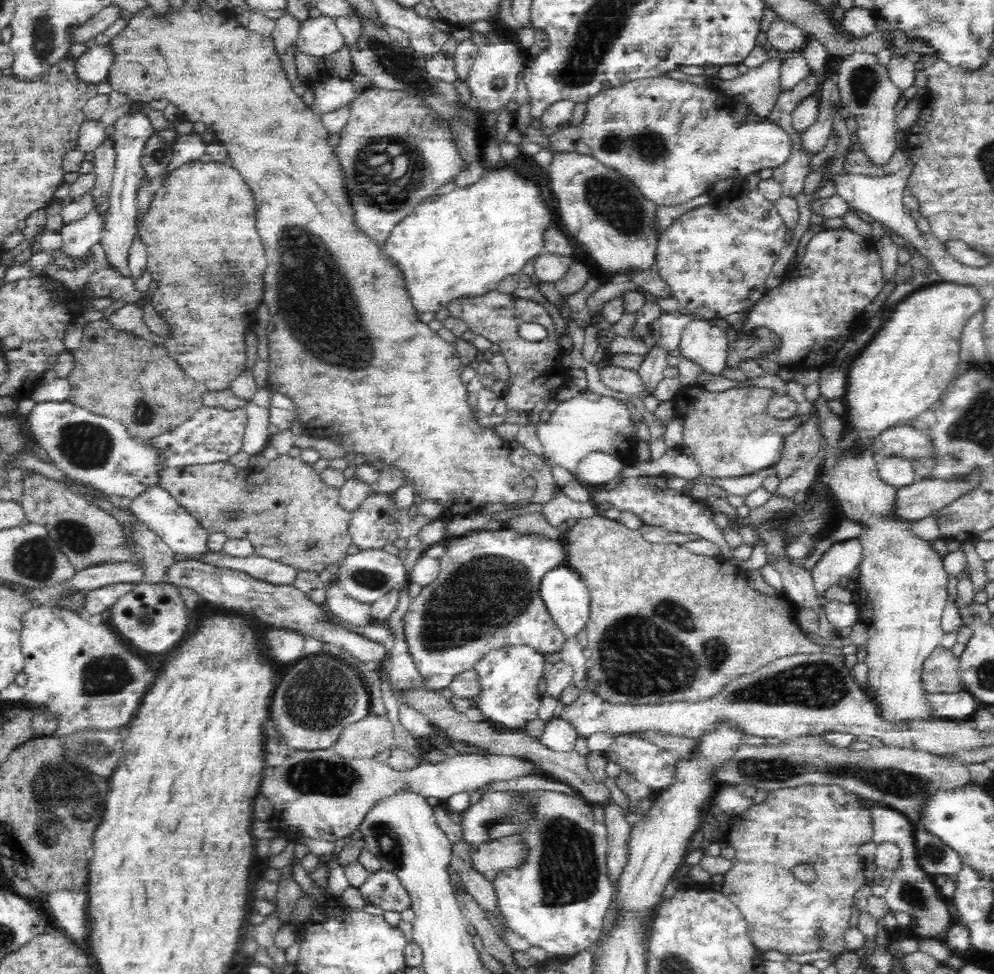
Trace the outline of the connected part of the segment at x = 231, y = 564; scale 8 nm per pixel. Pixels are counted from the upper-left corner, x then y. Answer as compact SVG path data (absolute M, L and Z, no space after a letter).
M212 551L212 554L206 554L204 558L200 558L200 561L210 563L210 565L218 565L218 567L244 571L258 580L273 585L292 585L295 577L295 569L291 566L274 562L264 556L258 556L255 552L246 558L232 558L221 551Z

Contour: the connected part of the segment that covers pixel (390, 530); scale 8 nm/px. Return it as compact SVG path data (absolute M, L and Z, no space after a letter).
M371 493L356 510L351 514L347 533L350 535L351 544L360 550L383 549L386 544L394 543L399 538L410 538L426 523L432 521L421 513L410 517L406 508L398 509L391 494Z

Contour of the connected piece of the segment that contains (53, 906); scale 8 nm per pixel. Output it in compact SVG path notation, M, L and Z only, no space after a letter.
M62 887L46 896L50 908L52 924L64 932L71 940L86 942L87 930L87 893Z

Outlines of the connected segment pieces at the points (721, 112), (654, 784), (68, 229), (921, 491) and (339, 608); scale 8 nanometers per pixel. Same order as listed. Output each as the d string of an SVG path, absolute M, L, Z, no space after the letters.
M664 75L658 78L643 78L630 82L625 81L620 85L616 85L614 88L600 92L598 96L592 97L587 102L586 116L584 116L582 124L580 124L581 138L579 140L588 146L593 158L600 162L600 165L606 166L608 169L616 170L619 174L628 178L640 189L641 194L647 200L654 202L657 206L676 206L690 202L690 200L698 196L702 196L708 188L712 188L712 184L716 185L716 182L720 182L720 180L742 179L751 176L753 173L758 174L759 171L763 169L770 168L774 170L783 166L788 161L788 158L791 158L793 141L791 135L786 130L768 120L755 122L755 120L748 119L746 121L736 122L734 117L730 115L733 103L734 100L727 95L702 86L696 86L691 82L683 80L680 75Z
M638 733L617 734L601 754L608 763L618 764L622 773L632 776L633 780L647 786L652 795L660 794L662 790L666 790L676 780L679 770L679 759L672 754L671 750L656 745Z
M94 206L84 218L69 222L60 230L62 249L69 257L82 256L90 252L94 244L98 244L103 233L105 221L103 213Z
M977 476L970 480L914 480L912 484L895 489L889 516L893 520L917 521L931 516L946 503L977 485Z
M329 579L325 583L325 603L346 624L358 627L370 624L369 605L352 600L342 587Z

